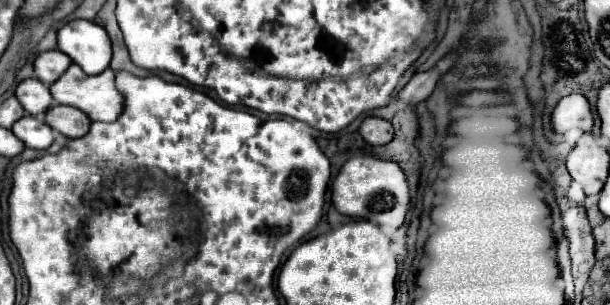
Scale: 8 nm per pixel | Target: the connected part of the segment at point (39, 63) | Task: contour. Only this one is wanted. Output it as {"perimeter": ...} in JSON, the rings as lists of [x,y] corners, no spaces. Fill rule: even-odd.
{"perimeter":[[[46,51],[46,53],[40,53],[34,61],[34,69],[36,69],[36,75],[38,79],[44,81],[44,85],[52,85],[54,81],[58,81],[64,71],[70,67],[72,59],[66,57],[66,53],[62,51]]]}

